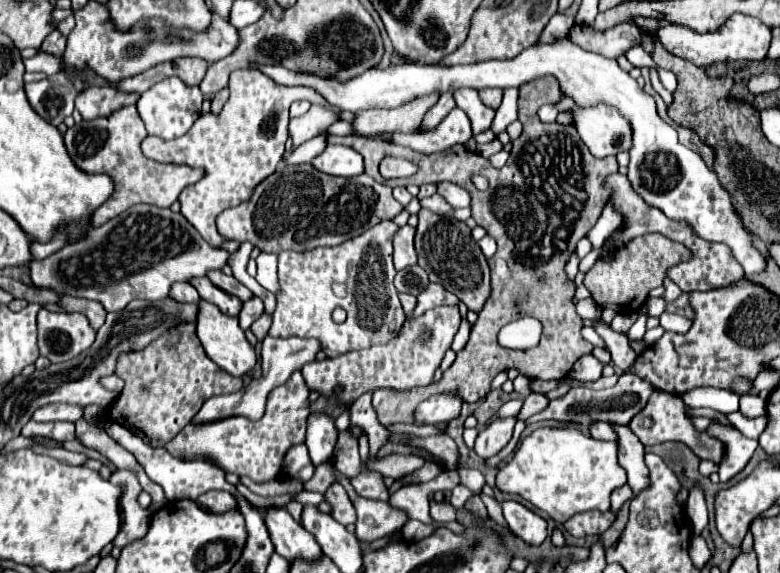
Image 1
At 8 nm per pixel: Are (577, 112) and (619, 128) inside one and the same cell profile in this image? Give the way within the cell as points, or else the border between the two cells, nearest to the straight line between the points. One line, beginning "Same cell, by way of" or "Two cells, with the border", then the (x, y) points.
Same cell, by way of (598, 120)

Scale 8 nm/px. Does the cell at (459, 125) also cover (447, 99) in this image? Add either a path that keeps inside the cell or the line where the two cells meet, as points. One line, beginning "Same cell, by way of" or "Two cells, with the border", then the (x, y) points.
Two cells, with the border (422, 130), (433, 130), (456, 107)

